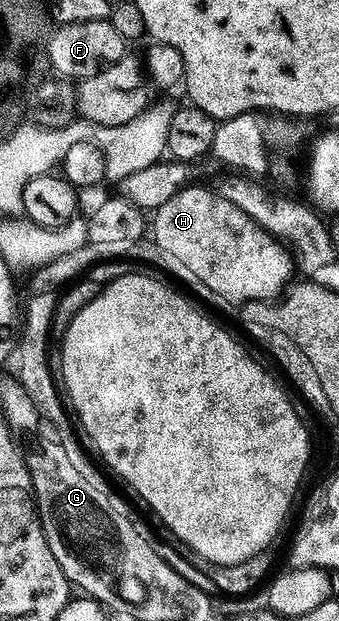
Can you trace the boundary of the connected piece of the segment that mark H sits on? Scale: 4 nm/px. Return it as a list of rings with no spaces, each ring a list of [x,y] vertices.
[[[191,187],[179,188],[164,205],[154,209],[153,239],[157,246],[173,254],[228,305],[276,299],[292,279],[290,251],[249,214],[221,198],[218,191]]]

